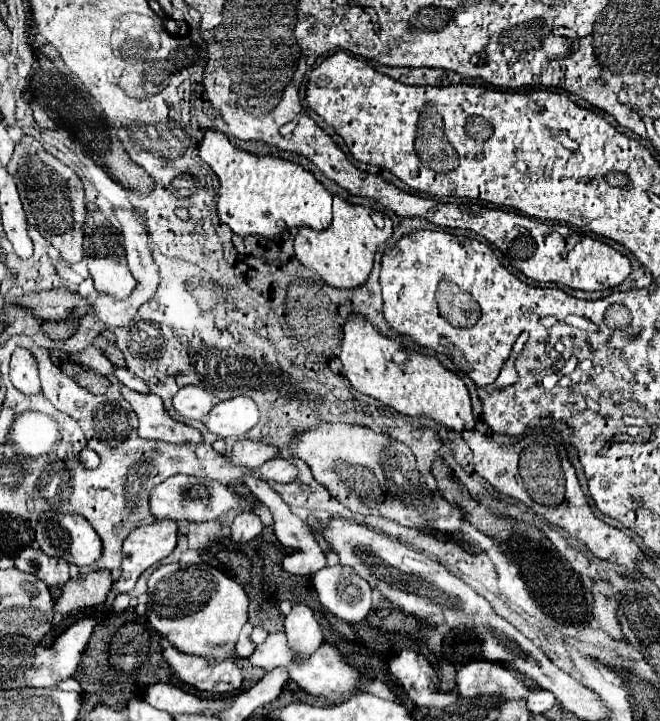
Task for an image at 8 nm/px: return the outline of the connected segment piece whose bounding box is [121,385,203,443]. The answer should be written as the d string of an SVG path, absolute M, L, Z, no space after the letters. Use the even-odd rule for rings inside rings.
M121 385L121 395L139 417L137 433L143 439L155 439L155 441L167 441L167 443L203 443L203 437L197 429L187 427L185 423L179 423L179 421L173 421L167 415L161 397L153 393L131 391L125 385Z

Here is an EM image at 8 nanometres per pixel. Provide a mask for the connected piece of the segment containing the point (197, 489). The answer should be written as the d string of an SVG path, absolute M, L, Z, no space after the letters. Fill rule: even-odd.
M175 475L157 485L151 491L151 513L157 519L175 519L175 521L213 521L233 509L243 509L245 499L241 499L231 487L221 485L213 479L199 479L199 477L187 477L187 475Z

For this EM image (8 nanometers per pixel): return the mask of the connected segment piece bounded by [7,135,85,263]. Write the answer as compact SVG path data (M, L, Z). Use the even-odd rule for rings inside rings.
M23 135L15 145L15 153L7 165L13 175L29 225L33 225L67 263L83 259L83 225L85 225L85 193L75 171L43 149L39 141Z

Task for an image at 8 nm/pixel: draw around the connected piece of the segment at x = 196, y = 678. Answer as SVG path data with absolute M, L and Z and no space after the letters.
M165 641L161 647L163 647L163 657L169 663L169 667L175 671L175 675L183 683L199 691L227 695L227 693L235 693L243 685L241 669L231 659L223 663L211 663L205 657L193 659L193 655L183 655Z

